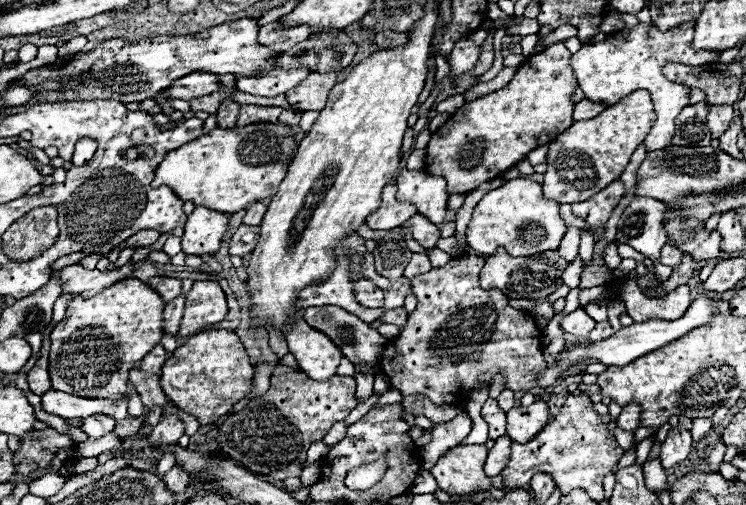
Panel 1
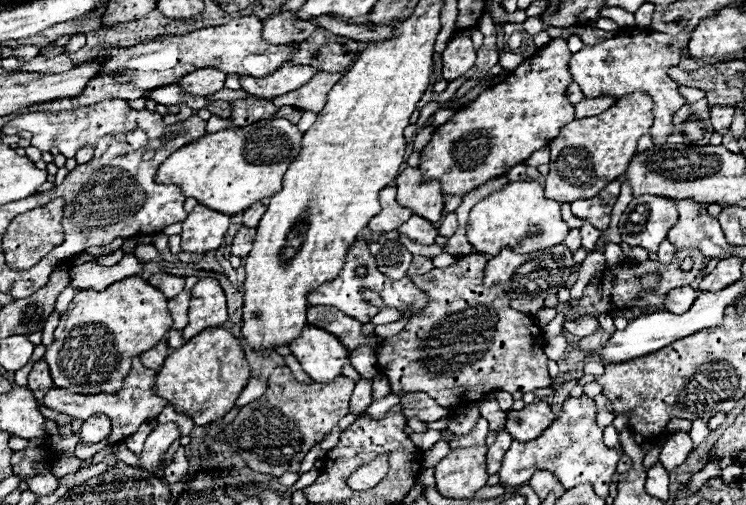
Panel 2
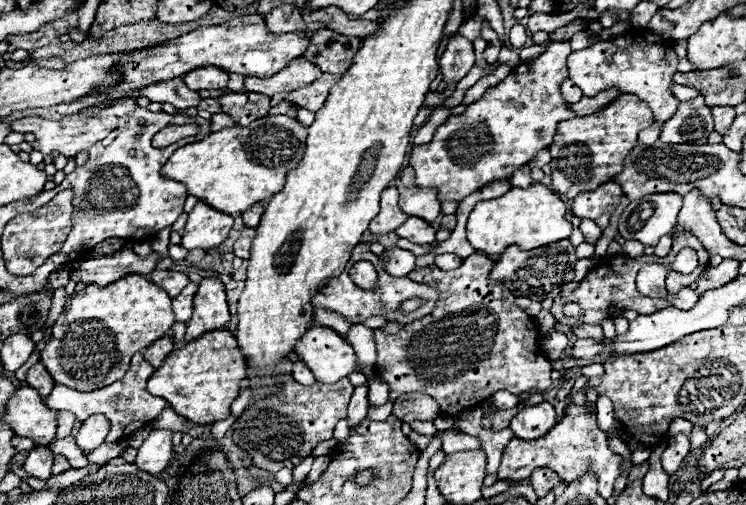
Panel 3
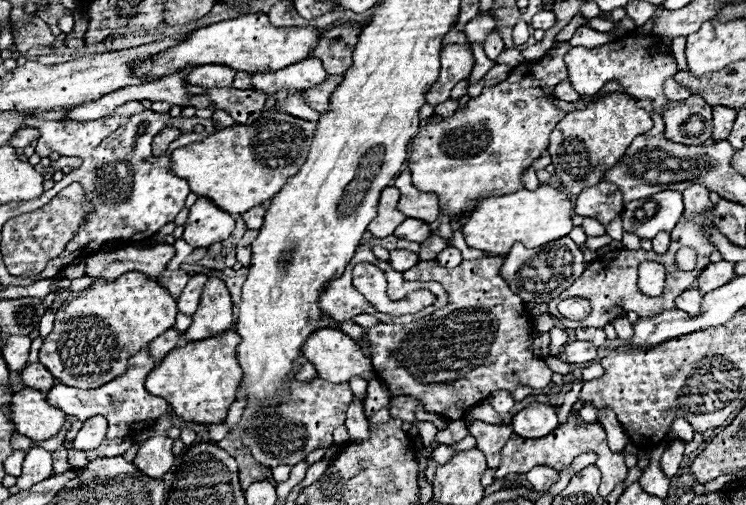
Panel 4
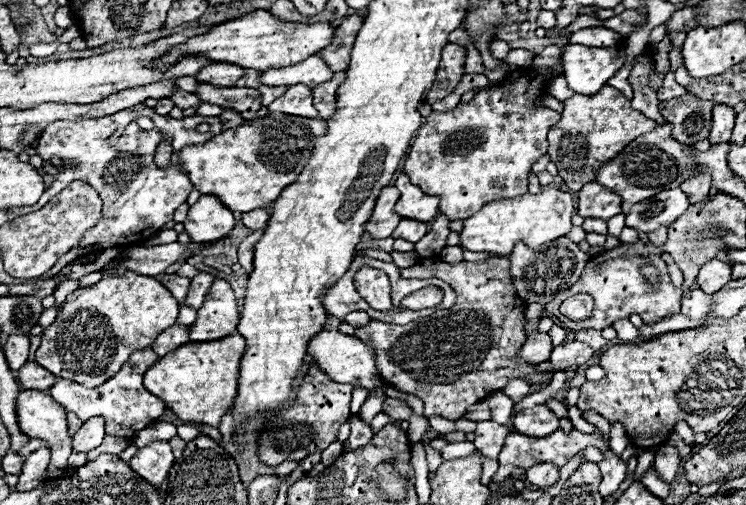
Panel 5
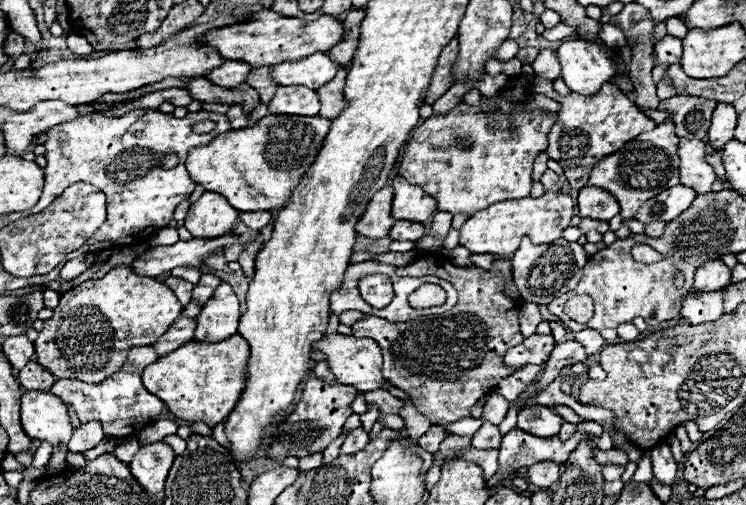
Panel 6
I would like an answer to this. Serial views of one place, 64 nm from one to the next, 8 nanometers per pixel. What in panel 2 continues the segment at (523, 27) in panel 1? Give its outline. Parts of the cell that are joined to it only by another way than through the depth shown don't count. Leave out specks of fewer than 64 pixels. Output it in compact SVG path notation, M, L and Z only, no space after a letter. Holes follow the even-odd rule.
M532 16L532 18L528 18L526 22L524 22L524 32L526 34L538 34L538 32L542 32L542 30L546 30L548 26L544 24L544 20L542 20L542 16Z

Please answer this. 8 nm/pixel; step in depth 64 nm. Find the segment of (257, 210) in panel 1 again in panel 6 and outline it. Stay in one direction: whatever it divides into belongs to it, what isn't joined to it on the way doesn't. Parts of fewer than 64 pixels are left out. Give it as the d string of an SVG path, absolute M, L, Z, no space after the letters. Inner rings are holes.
M248 212L248 214L240 214L240 220L252 230L262 230L272 220L272 214L270 212Z

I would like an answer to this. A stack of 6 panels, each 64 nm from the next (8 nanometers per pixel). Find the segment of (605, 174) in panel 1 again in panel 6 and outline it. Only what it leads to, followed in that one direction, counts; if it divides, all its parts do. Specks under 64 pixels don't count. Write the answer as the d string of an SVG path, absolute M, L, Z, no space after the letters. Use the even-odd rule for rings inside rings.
M536 76L532 80L530 90L534 94L544 94L562 104L562 108L558 112L558 120L554 122L554 126L550 130L548 156L564 168L566 180L576 190L580 190L588 184L588 176L590 176L592 164L596 164L596 160L602 160L602 158L610 156L612 152L620 150L626 142L634 140L638 134L656 128L656 122L650 120L632 100L628 100L628 96L612 82L606 82L592 96L582 96L576 92L560 96L558 92L554 92L552 80Z

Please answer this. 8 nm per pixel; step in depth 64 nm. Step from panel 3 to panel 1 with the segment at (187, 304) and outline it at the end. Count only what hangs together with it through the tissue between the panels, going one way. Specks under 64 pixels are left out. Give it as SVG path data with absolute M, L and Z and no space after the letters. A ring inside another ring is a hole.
M184 294L166 304L166 308L164 308L164 332L166 334L178 334L180 320L184 316L184 306L186 306Z

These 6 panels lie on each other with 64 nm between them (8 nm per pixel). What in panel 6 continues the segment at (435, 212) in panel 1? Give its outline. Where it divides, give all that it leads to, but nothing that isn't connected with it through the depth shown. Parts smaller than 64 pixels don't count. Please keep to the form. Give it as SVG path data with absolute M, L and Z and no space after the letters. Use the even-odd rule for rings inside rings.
M402 176L392 180L394 200L392 200L392 218L426 222L436 212L436 200L428 196L420 186L406 182Z

